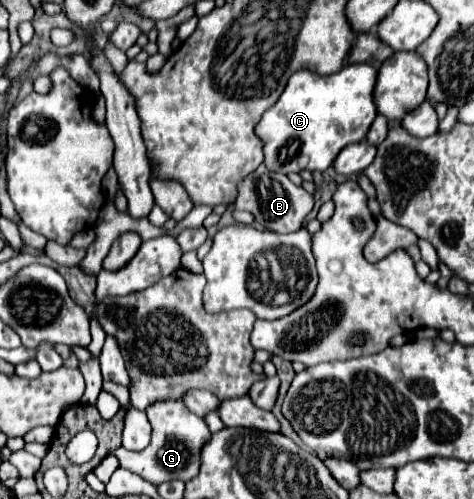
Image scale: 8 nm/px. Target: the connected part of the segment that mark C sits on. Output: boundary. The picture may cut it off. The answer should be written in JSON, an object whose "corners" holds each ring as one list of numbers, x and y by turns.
{"corners":[[346,65,342,71,326,77,308,69,296,71,278,103,256,125,256,133,264,139,266,167,284,175,290,171,300,173,302,169,326,171,346,145,366,137,378,115,372,101,374,85,376,69,372,65]]}

